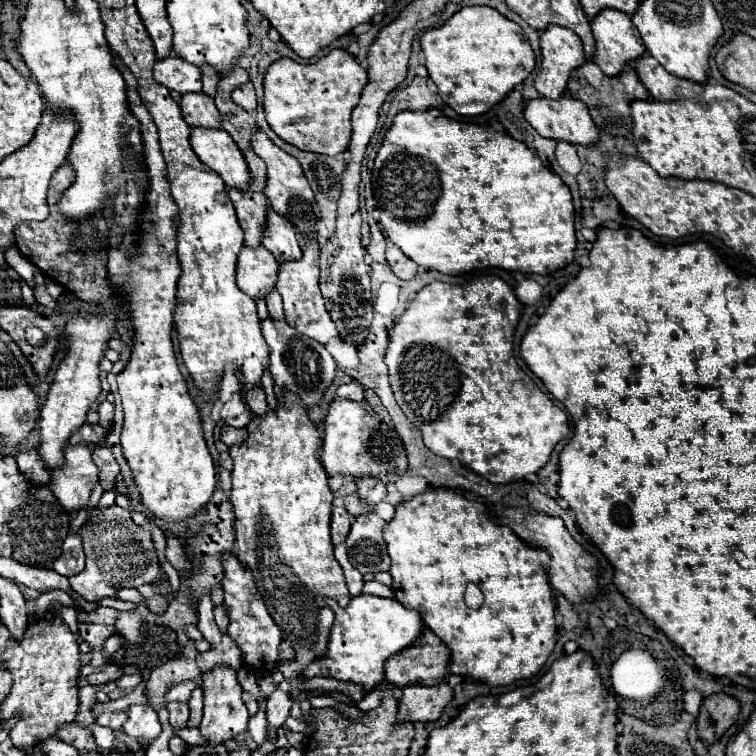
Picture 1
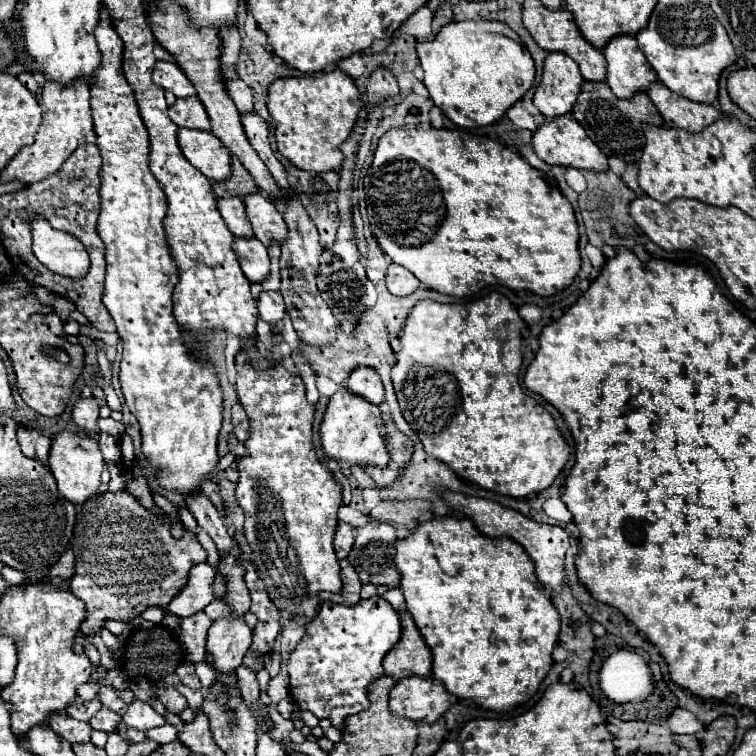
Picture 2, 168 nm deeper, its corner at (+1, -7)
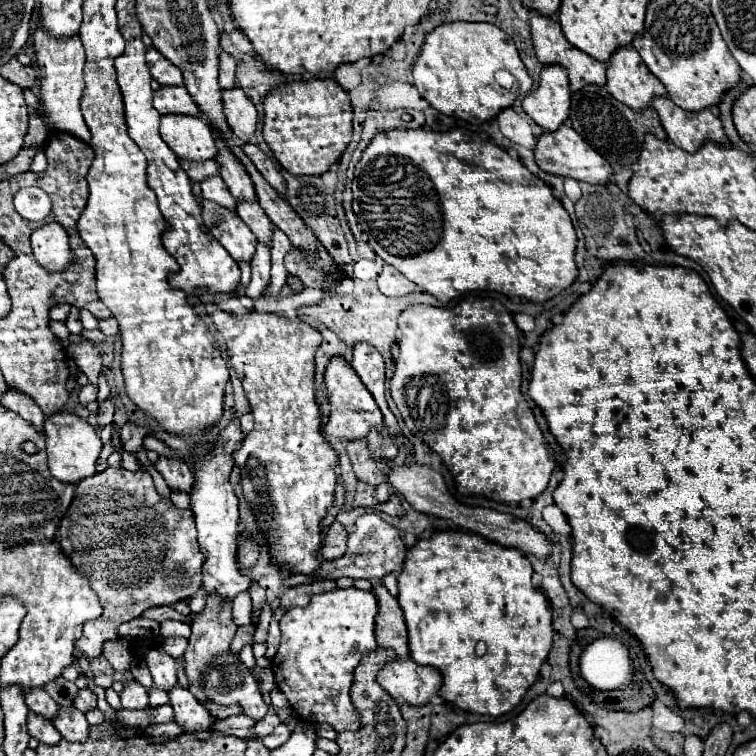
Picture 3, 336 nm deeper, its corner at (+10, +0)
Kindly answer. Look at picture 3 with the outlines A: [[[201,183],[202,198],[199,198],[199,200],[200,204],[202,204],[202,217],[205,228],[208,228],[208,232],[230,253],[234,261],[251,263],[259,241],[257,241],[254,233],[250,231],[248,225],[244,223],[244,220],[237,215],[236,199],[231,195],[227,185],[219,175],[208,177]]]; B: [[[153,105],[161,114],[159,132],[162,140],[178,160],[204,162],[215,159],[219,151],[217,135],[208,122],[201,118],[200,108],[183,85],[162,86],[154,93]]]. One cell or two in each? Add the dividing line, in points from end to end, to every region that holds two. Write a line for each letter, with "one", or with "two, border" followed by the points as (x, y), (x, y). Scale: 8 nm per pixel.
A: two, border (202, 198), (211, 200), (223, 208), (228, 208), (235, 212)
B: two, border (161, 115), (177, 113), (200, 117)

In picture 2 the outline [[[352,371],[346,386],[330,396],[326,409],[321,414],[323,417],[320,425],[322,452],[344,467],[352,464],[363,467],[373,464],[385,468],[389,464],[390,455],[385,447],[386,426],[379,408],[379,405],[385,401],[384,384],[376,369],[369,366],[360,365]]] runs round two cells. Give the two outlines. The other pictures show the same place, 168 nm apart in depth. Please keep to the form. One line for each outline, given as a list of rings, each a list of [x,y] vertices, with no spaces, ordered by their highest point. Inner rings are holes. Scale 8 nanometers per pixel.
[[[360,365],[352,371],[345,387],[370,403],[384,403],[386,390],[376,369]]]
[[[346,387],[338,389],[330,396],[326,405],[324,413],[321,414],[323,421],[320,425],[322,452],[344,467],[352,464],[363,467],[373,464],[385,468],[389,464],[390,455],[385,447],[387,433],[379,405],[370,403]]]

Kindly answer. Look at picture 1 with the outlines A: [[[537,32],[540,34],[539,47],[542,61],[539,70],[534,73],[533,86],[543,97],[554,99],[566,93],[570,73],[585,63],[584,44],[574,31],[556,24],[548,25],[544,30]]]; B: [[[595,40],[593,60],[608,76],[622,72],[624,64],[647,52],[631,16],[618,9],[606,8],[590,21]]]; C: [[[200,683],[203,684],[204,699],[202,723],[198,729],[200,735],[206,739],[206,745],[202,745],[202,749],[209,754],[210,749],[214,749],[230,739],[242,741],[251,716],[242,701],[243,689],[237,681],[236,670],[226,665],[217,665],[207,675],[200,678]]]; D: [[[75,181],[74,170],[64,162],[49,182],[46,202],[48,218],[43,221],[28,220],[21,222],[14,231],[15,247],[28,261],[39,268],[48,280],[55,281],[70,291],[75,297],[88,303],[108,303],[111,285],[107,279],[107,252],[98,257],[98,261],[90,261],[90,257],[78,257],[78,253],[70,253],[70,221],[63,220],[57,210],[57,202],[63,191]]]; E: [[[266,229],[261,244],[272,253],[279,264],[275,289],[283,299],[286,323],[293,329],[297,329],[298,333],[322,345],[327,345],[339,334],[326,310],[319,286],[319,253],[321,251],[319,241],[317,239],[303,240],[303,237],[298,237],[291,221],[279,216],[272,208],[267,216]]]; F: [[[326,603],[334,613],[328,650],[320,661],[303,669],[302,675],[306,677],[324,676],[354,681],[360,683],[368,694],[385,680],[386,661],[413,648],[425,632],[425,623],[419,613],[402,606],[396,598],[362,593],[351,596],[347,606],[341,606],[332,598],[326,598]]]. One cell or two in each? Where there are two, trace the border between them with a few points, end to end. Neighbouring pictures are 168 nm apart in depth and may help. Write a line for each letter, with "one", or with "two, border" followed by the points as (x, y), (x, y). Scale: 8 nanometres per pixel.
A: one
B: one
C: one
D: one
E: two, border (298, 237), (301, 256), (297, 260), (279, 264)
F: one

